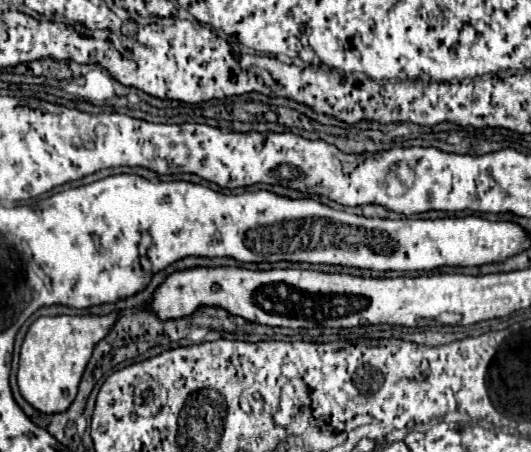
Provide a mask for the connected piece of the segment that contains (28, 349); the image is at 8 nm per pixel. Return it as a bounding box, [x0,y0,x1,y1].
[18,312,120,414]

